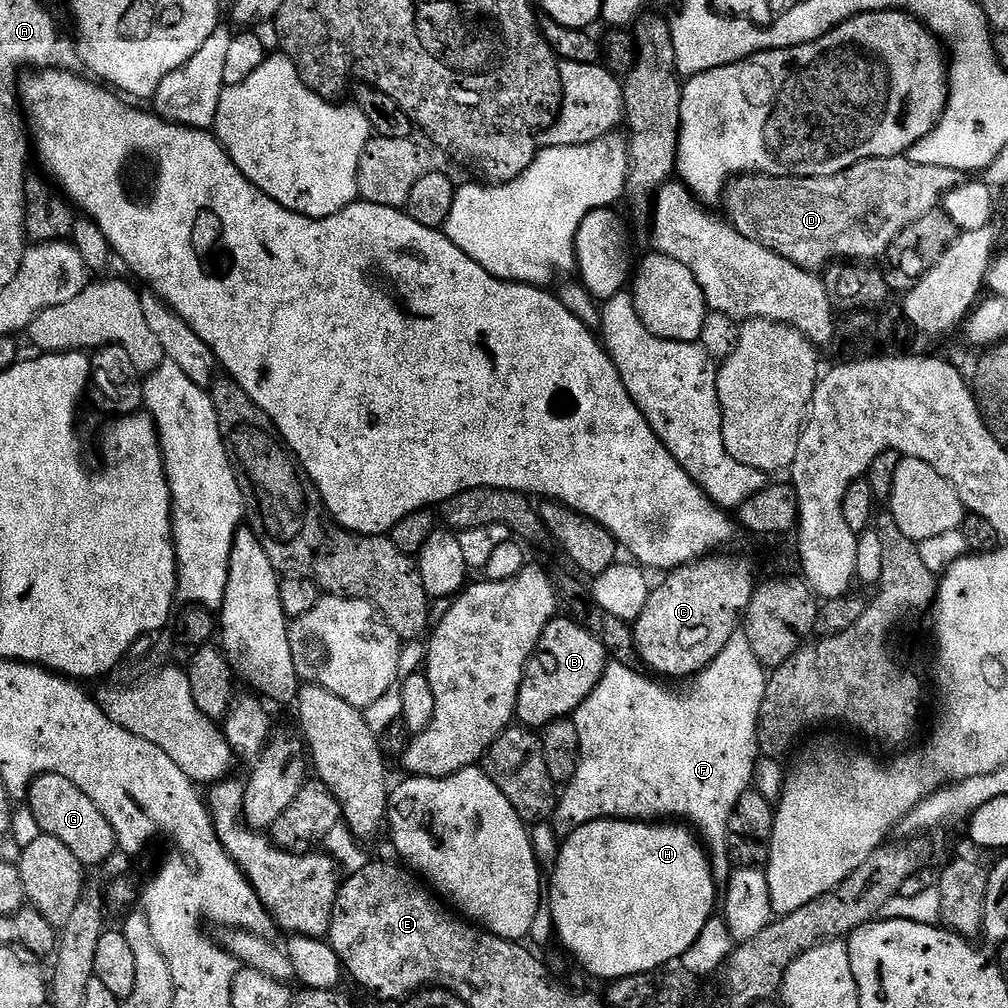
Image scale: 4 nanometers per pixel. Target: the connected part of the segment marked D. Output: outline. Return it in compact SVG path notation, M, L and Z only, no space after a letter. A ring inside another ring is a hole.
M907 155L863 160L860 164L850 166L833 176L761 176L759 174L749 174L731 181L726 192L726 204L728 200L728 213L726 213L726 216L732 227L738 230L738 234L742 234L751 240L757 240L762 246L774 250L782 258L794 262L799 268L805 268L808 272L819 273L827 268L829 264L834 264L838 260L879 261L887 253L888 247L894 242L894 238L898 234L902 234L902 230L906 230L906 226L918 222L918 218L922 218L926 214L937 211L941 207L945 193L955 190L961 183L961 173L942 166L922 166L918 162L910 162Z

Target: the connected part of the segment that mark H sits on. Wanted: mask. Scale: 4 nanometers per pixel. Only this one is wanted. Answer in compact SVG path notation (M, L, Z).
M595 820L583 824L569 836L563 837L559 845L559 856L554 861L552 880L548 884L549 907L552 908L555 935L560 936L562 943L568 947L568 952L589 972L603 982L621 980L623 976L639 976L655 973L655 968L668 964L672 956L683 958L686 950L694 946L694 938L702 934L702 926L713 919L718 908L718 885L712 877L712 862L705 845L698 839L697 833L691 827L681 826L676 822L641 822L639 820Z

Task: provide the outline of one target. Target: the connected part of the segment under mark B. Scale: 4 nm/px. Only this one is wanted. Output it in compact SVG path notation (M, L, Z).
M553 618L542 630L538 646L524 668L522 686L518 690L516 720L529 730L542 730L555 720L571 717L598 686L610 654L586 630L571 618Z

